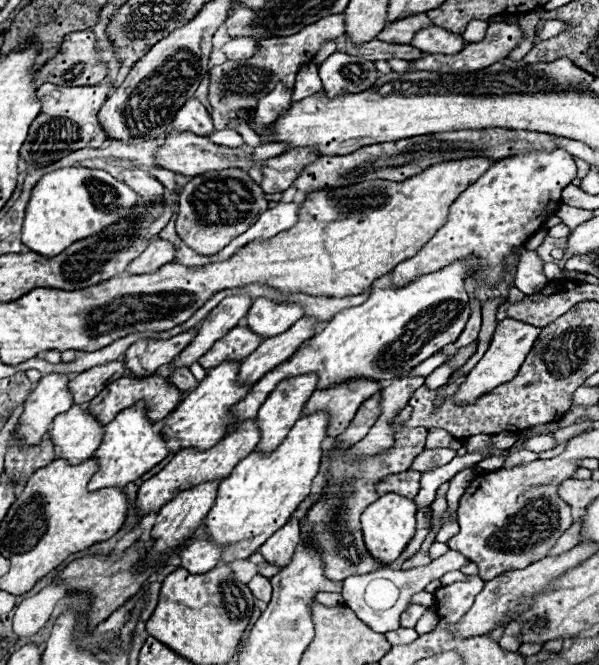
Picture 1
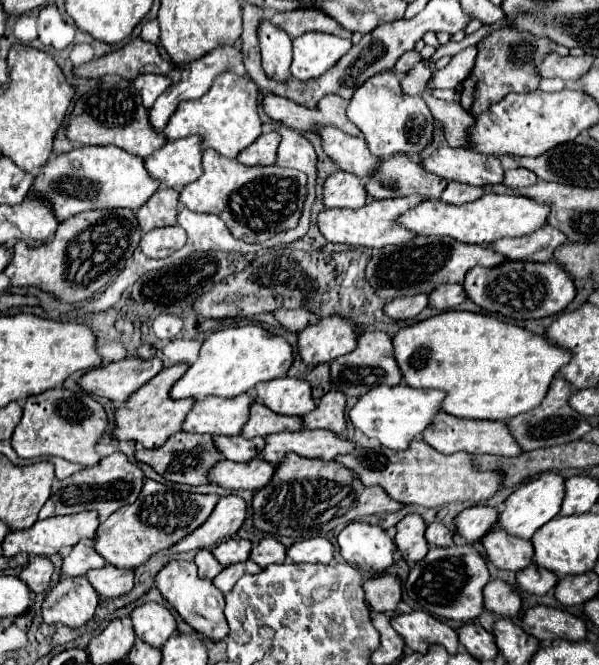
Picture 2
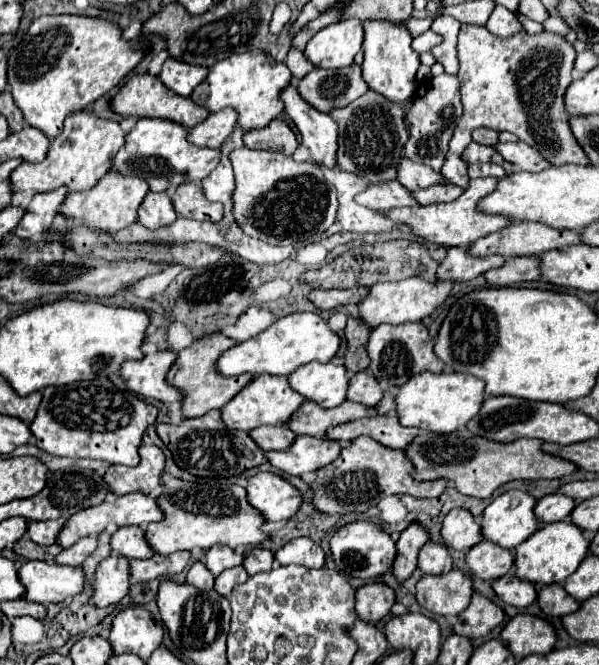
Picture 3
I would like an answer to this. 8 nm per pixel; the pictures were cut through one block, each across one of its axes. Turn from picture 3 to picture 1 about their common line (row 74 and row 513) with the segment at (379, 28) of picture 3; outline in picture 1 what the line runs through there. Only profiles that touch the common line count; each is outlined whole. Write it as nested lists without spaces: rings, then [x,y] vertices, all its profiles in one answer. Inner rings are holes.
[[[384,494],[362,512],[362,534],[364,534],[366,550],[384,568],[390,566],[394,560],[398,560],[398,556],[404,552],[404,548],[412,540],[412,536],[416,532],[414,516],[416,516],[414,502],[410,498],[404,498],[398,494]]]

